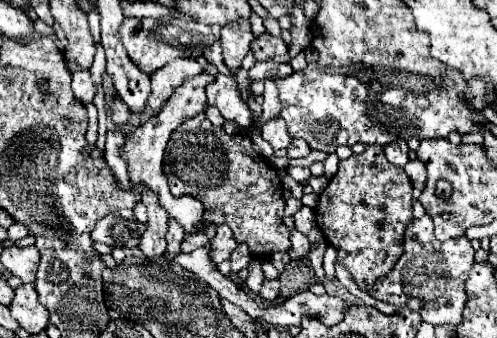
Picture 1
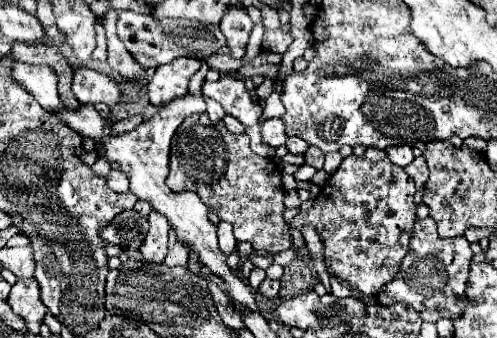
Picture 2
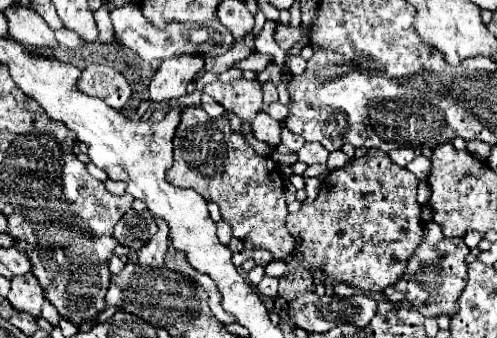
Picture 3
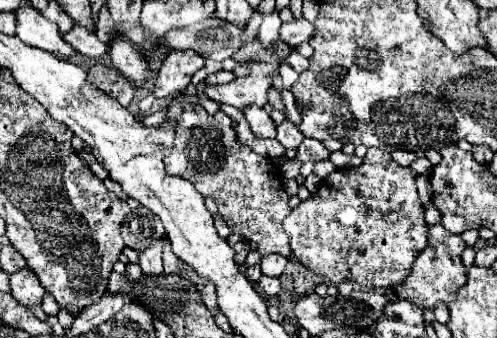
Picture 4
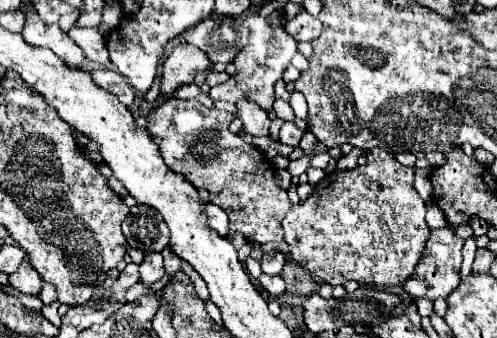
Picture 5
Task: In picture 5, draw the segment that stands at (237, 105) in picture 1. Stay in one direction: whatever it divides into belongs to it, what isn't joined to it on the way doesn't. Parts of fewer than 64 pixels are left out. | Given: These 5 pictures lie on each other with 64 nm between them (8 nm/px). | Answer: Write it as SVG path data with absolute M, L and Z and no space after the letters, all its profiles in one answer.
M260 8L248 10L244 22L250 28L250 42L236 54L232 64L236 66L236 74L230 76L228 82L218 84L210 88L210 98L214 100L226 100L226 102L238 102L238 100L254 100L258 102L264 110L272 110L274 106L274 84L282 78L284 70L290 66L292 56L298 52L298 42L286 32L286 20L284 12L280 12L280 22L274 24L270 16L260 16L256 14Z

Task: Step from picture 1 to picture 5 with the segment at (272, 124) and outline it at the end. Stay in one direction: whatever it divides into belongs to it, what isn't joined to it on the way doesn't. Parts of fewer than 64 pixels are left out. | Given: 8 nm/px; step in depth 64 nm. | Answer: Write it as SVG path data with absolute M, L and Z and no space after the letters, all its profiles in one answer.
M240 100L236 104L236 116L242 120L242 132L248 136L268 136L270 118L256 102Z

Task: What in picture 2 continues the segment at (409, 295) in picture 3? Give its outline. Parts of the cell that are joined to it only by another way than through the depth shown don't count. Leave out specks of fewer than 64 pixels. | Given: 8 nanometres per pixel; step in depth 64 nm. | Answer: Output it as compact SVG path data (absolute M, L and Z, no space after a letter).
M424 218L416 222L416 236L412 236L412 250L404 256L404 266L396 274L392 284L386 284L378 292L378 302L388 306L396 302L408 302L416 308L422 320L438 322L440 318L454 320L464 310L464 290L468 282L468 266L474 252L466 238L440 238L436 222Z

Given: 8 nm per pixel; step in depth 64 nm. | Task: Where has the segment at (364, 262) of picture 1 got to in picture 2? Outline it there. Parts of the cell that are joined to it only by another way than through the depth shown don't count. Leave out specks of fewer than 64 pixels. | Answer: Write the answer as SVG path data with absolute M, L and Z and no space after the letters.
M368 148L364 156L348 156L342 160L340 168L328 178L328 182L322 186L320 196L314 200L314 206L308 212L298 212L290 226L300 230L302 226L312 226L324 244L324 264L330 272L334 272L340 282L348 284L350 288L362 292L362 294L378 294L384 284L394 280L394 276L400 270L402 258L410 250L410 240L414 234L416 224L416 184L414 180L404 172L404 168L392 164L388 160L388 154L378 148Z

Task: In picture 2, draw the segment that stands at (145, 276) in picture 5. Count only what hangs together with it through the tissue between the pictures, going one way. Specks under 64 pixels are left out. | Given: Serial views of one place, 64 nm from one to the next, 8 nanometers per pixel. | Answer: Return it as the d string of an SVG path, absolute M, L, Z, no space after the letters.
M150 212L150 230L148 238L144 238L144 244L140 246L144 262L164 262L166 252L168 252L168 230L170 224L164 216L158 212Z

